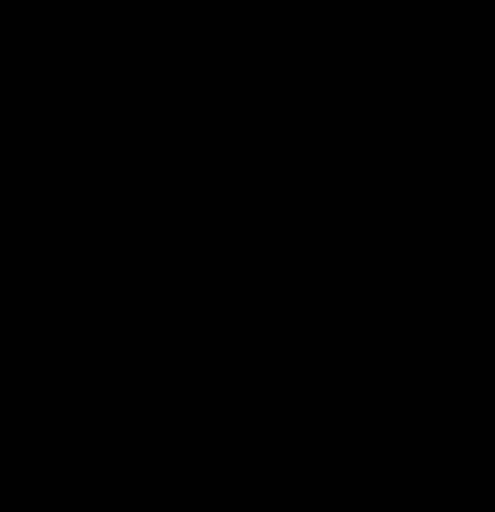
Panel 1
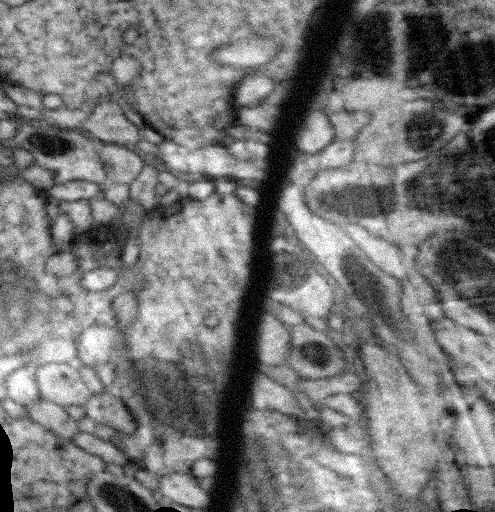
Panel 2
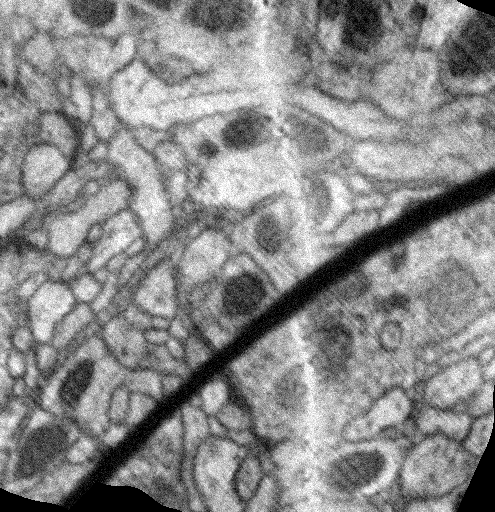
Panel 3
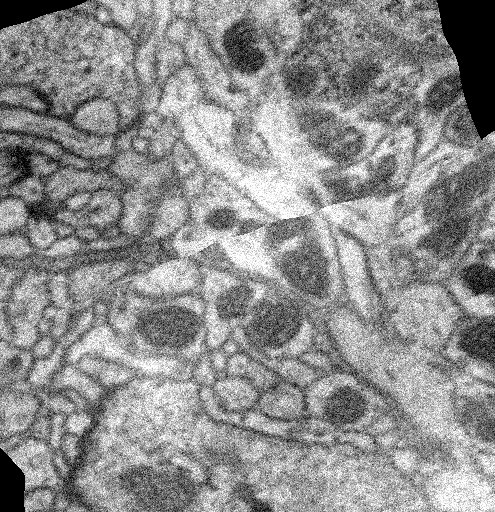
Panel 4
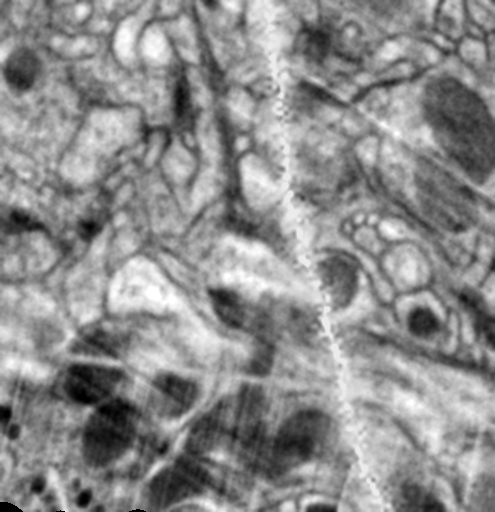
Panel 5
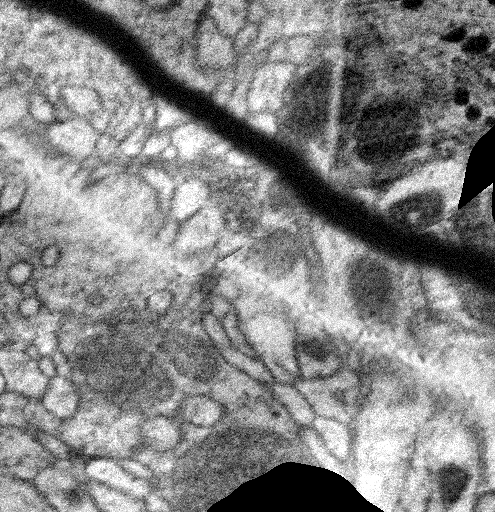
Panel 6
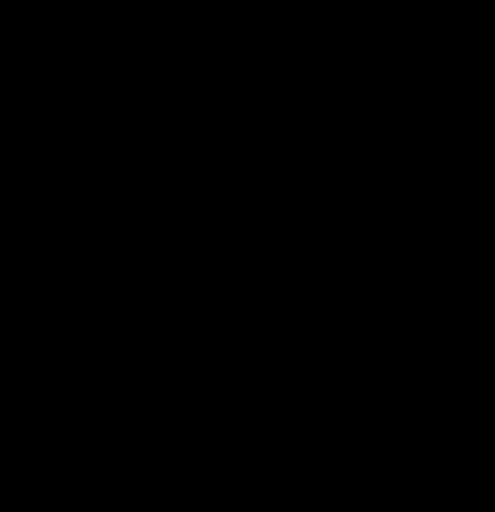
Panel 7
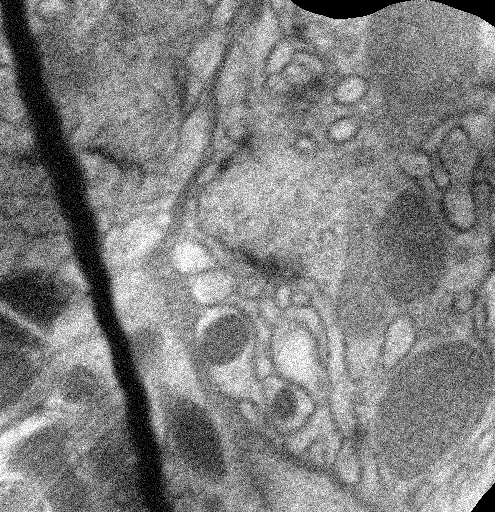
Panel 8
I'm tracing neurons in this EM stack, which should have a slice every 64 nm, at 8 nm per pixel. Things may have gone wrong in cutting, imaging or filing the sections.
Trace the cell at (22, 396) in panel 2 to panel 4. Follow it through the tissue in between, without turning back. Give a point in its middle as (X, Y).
(30, 465)

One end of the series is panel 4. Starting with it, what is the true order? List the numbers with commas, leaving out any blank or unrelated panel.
4, 3, 5, 2, 8, 6

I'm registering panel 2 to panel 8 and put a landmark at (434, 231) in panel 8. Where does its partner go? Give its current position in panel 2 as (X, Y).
(153, 406)

